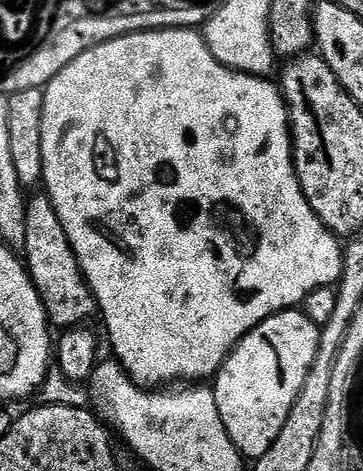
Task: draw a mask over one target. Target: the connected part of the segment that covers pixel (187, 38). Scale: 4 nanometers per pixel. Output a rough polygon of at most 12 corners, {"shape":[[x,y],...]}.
{"shape":[[195,29],[44,87],[43,189],[145,388],[344,271],[275,81]]}

